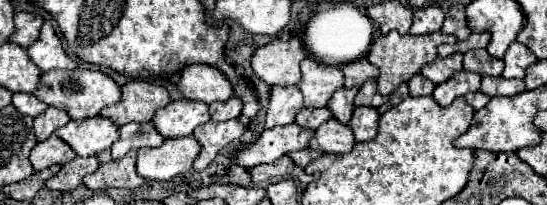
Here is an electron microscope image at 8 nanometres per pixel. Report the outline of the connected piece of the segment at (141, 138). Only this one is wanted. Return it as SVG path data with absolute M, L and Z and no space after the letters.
M130 122L120 128L120 138L112 144L110 152L112 152L112 158L118 160L128 150L138 150L142 146L160 146L162 142L164 138L160 136L160 132L154 128L152 122L146 122L146 124Z

